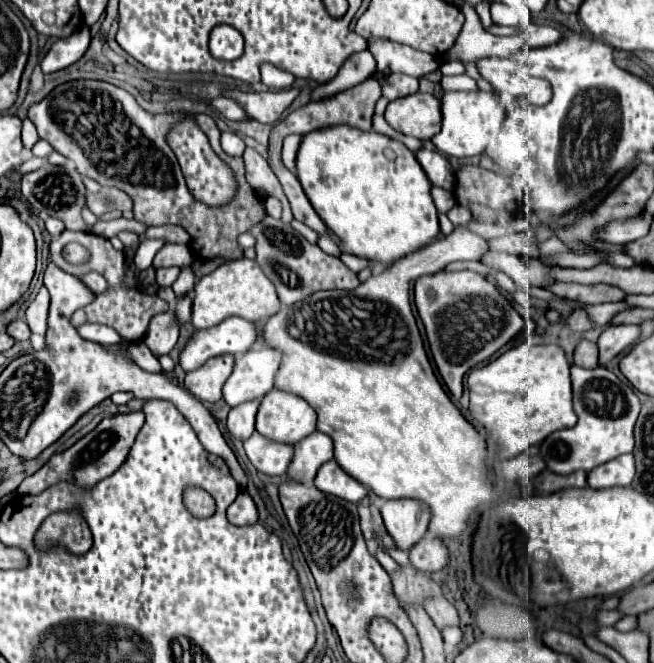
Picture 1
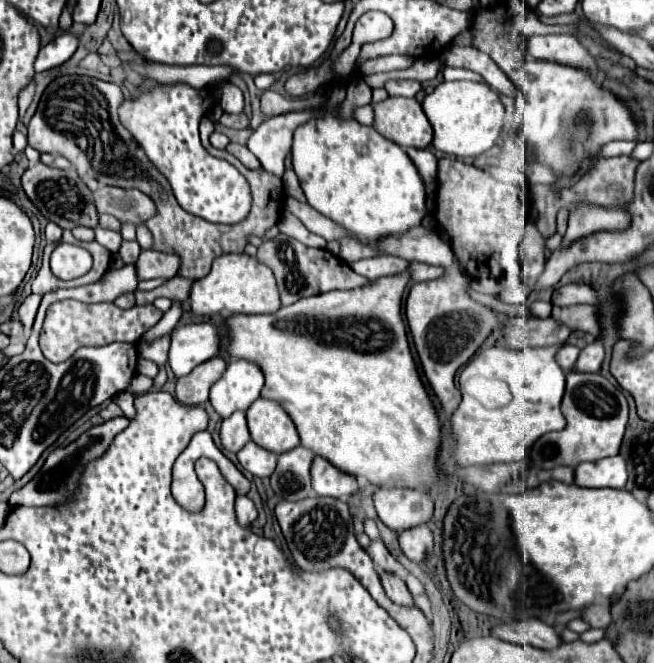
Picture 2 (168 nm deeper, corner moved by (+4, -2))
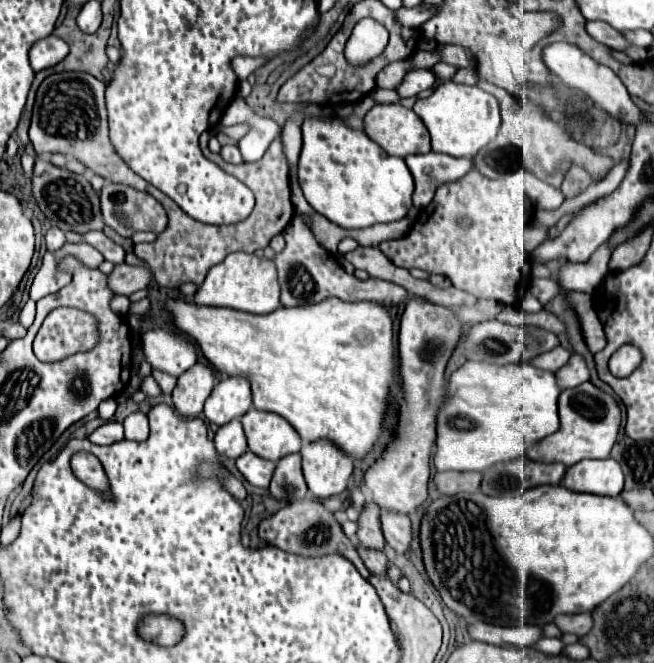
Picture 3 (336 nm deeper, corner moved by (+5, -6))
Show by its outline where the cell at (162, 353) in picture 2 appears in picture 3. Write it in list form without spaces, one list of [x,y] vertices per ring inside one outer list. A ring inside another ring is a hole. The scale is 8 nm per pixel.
[[[158,369],[152,371],[152,375],[154,375],[154,379],[158,381],[162,393],[172,393],[172,389],[176,387],[176,377],[172,377],[172,375],[164,373],[164,371],[158,371]]]

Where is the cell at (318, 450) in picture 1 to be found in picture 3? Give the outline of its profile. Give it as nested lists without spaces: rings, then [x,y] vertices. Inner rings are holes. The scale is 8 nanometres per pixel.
[[[286,455],[282,461],[278,461],[274,469],[272,483],[268,487],[270,495],[282,501],[300,501],[306,497],[306,481],[302,475],[302,455]]]

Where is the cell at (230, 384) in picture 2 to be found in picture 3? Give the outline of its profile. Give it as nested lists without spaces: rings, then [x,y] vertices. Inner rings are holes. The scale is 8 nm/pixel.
[[[224,377],[206,399],[204,417],[216,425],[224,425],[236,417],[242,417],[250,407],[250,381],[244,377]]]

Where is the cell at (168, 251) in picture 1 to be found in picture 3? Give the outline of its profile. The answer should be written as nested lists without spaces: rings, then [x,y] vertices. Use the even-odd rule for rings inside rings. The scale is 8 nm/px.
[[[116,265],[114,271],[108,275],[110,279],[110,289],[118,295],[132,295],[134,291],[146,289],[152,281],[152,271],[148,265]]]

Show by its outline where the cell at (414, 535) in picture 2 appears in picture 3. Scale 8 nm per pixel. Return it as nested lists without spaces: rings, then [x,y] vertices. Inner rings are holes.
[[[382,513],[382,533],[386,543],[400,555],[410,551],[412,543],[412,523],[406,515],[394,515],[394,513]]]

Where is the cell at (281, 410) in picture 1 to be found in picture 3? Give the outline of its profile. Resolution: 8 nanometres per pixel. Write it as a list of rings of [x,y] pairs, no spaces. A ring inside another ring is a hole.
[[[250,409],[242,417],[248,449],[268,461],[278,461],[302,449],[302,439],[294,427],[276,413]]]

